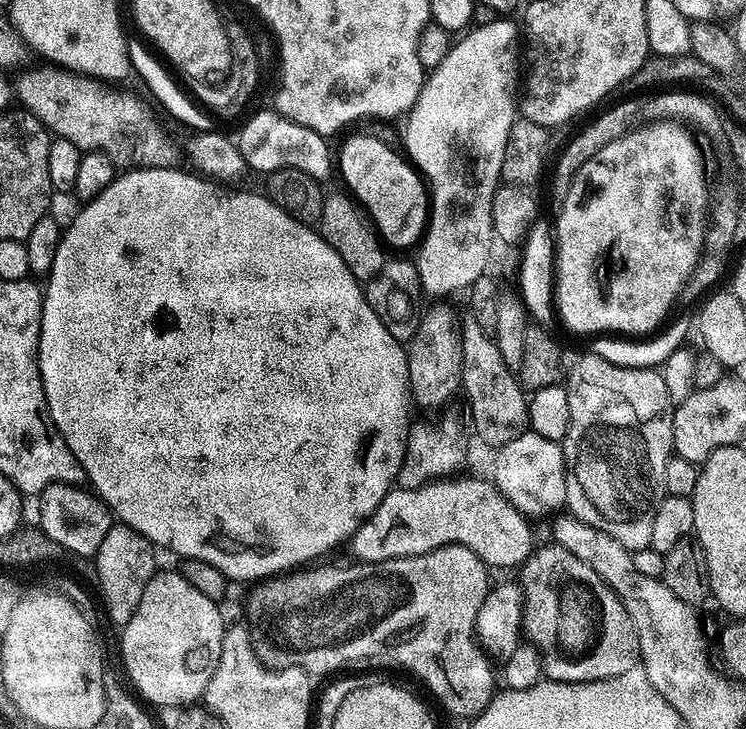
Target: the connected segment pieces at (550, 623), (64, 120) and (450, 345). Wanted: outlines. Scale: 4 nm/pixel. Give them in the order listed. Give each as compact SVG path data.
M548 542L545 548L537 547L519 569L518 582L523 588L525 606L523 631L541 651L544 659L544 676L549 680L561 680L567 684L588 684L591 680L605 680L626 674L626 670L637 667L640 660L640 643L636 637L636 627L632 625L632 615L624 608L624 603L616 591L582 558L574 558L570 550L561 544Z
M24 70L19 73L20 76L17 80L14 80L14 90L18 100L21 100L23 107L27 111L31 112L32 115L37 116L39 120L44 123L45 128L48 129L49 133L55 134L56 136L61 136L66 138L70 142L74 142L74 146L78 146L84 152L104 152L109 156L112 161L116 163L117 169L120 170L131 170L133 168L154 168L165 163L164 160L168 156L168 140L164 137L163 132L152 122L152 116L150 113L144 109L143 104L136 98L124 93L124 92L110 92L104 88L103 83L97 82L91 78L81 76L79 74L73 74L67 70L52 70L56 72L28 72L29 70Z
M438 302L430 312L420 317L414 338L407 341L408 391L420 408L440 408L462 392L462 334L461 321L448 302Z

